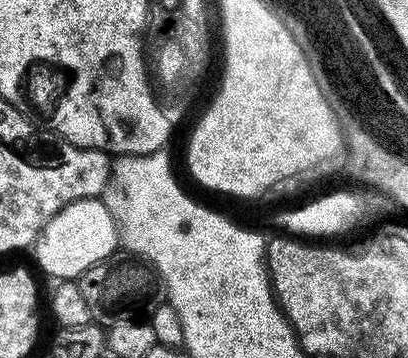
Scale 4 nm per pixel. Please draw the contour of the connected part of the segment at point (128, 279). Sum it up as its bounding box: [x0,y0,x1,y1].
[75,251,167,331]

